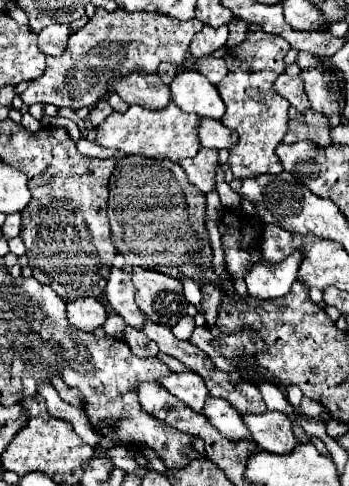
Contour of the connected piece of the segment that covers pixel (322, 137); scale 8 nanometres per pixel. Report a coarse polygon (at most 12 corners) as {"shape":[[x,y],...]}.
{"shape":[[291,107],[297,131],[285,135],[283,143],[309,139],[321,145],[331,145],[331,127],[323,113],[309,109],[301,113]]}

